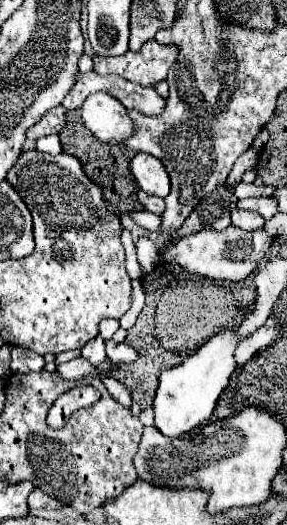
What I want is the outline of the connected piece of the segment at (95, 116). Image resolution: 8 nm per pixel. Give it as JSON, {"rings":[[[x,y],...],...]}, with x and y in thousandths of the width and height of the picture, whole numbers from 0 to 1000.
{"rings":[[[373,177],[310,181],[282,204],[282,215],[310,250],[324,250],[324,257],[373,276],[429,272],[463,257],[470,238],[449,227],[443,208]]]}

